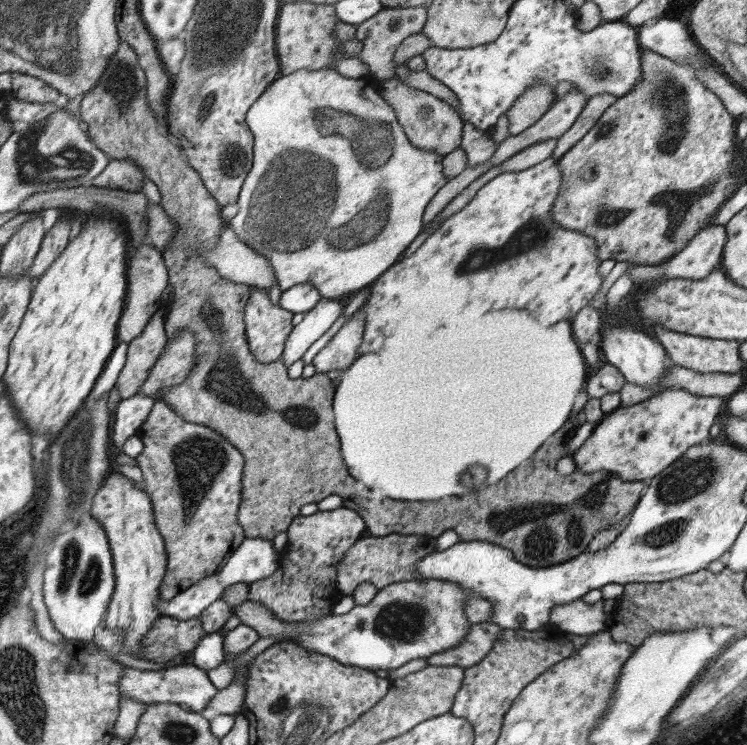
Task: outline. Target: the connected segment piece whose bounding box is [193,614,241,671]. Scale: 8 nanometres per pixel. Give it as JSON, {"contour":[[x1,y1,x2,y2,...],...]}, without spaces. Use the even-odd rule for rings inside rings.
{"contour":[[233,614,218,631,206,633,206,635,198,641,198,646,194,647,193,665,205,671,220,667,225,661,222,634,224,634,224,632,230,632,240,623,241,620]]}

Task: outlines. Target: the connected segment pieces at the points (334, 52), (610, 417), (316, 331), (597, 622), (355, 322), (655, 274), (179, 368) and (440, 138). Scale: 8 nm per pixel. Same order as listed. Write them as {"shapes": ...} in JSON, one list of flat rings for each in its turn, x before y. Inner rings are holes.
{"shapes":[[[308,1,283,3,276,25,275,54,279,62,279,75,287,76,300,69,334,69,345,78,360,79,369,73,369,67,358,57,339,58,340,41,334,35,338,19,334,5,319,5]],[[682,388,664,389,653,397,630,406,618,406,602,416,592,430,590,437,574,452,572,466,580,468,584,474,603,471,605,474,618,474,626,482,649,481,662,470,678,460,686,450,698,443,710,442,710,429,720,419,718,412,724,397,696,396]],[[322,297,312,310,305,313,303,321,293,326,286,340,281,356,286,367,300,360,308,348,332,327,343,314,344,306,344,300]],[[582,599,556,605,552,608,549,622,562,631,578,636,593,635,608,629,608,621,604,616,604,601,588,606]],[[359,309,348,322,333,336,333,340,314,357,312,364,318,373,330,370,343,372,357,358,357,350,362,343,365,328,364,310]],[[715,224,714,226,710,226,710,228,704,228,704,230,698,232,682,252,679,252,668,261,660,263,659,265,634,265,633,262,624,261,619,258,614,268,612,268,608,276,606,276,606,281,602,282,600,292,590,300,589,304,592,305,592,307,596,307,599,311,603,311,606,302,606,294,612,284,618,280,618,276,620,276,620,274,626,274,626,272,630,274,630,278,632,278,632,282,636,286,642,286,648,283,653,284,654,280,660,280,660,278,692,278,692,280,702,280,702,278,706,278,706,276,710,274,710,270,712,270,712,272,714,272,714,270,722,270,721,262,723,247,727,241,726,238,725,226]],[[182,329,182,333,167,341,137,393,154,398,156,401,159,399,160,390,184,382,184,378,188,378,196,362,194,350,196,350,196,337,192,335,190,329]],[[398,78,381,82,380,93,394,108,399,124,412,145,422,149,434,149,442,156,460,147,464,124,457,110,450,104,428,92,408,87,399,82]]]}

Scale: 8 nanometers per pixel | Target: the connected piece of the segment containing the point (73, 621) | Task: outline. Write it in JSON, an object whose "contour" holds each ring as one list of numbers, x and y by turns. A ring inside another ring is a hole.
{"contour":[[91,517,79,522,74,530,60,534,52,543,50,552,44,556,44,565,42,592,44,593,44,604,48,608,54,628,67,640,92,641,97,626,105,620,116,584,111,547,105,531,100,527,100,522]]}

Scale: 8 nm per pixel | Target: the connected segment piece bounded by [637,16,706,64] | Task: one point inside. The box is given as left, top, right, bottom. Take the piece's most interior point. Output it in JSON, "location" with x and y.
{"location":[668,37]}

